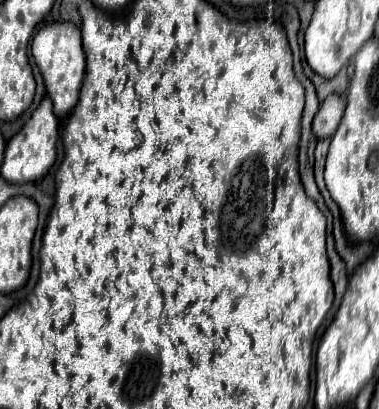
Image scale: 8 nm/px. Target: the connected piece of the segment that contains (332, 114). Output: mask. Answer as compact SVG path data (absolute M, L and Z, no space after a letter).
M331 94L329 98L325 98L325 102L319 106L313 118L313 134L317 138L331 138L335 134L335 128L339 126L341 116L343 116L343 96Z

